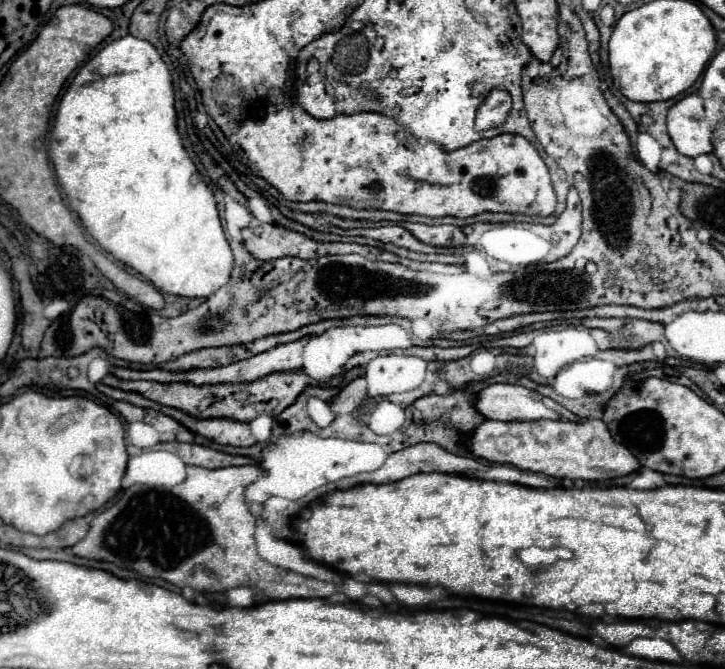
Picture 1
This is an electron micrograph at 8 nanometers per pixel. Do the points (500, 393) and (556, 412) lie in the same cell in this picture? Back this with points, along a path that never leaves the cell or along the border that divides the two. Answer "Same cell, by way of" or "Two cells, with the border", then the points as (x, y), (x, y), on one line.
Same cell, by way of (511, 393), (554, 414)

